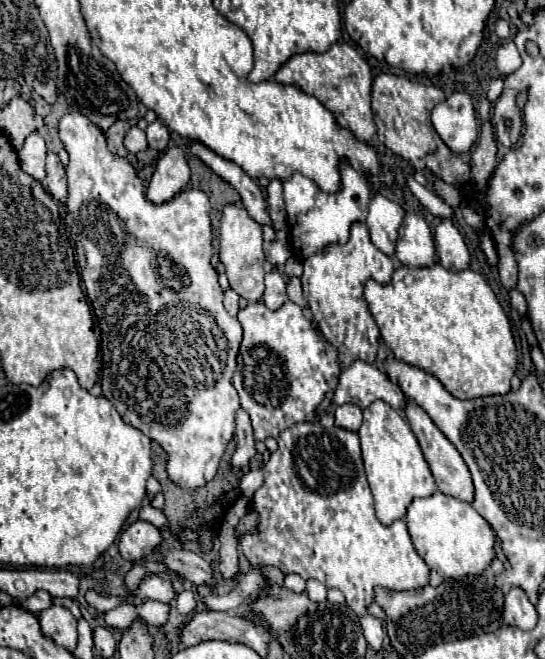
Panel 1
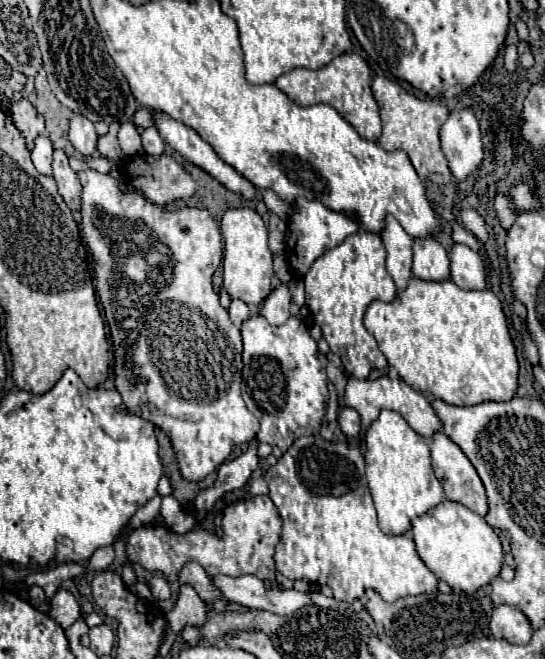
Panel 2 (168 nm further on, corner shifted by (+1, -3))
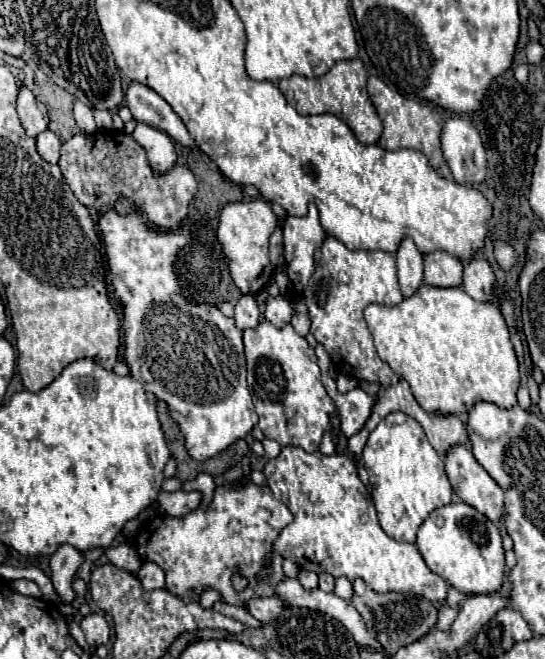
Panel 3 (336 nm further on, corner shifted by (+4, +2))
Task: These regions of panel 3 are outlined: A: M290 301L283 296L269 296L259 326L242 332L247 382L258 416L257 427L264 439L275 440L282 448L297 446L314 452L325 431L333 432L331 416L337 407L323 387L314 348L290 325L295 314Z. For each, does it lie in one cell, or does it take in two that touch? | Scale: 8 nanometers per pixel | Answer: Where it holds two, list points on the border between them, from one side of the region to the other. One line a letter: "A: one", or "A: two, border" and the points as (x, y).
A: two, border (262, 317), (278, 327), (289, 324)

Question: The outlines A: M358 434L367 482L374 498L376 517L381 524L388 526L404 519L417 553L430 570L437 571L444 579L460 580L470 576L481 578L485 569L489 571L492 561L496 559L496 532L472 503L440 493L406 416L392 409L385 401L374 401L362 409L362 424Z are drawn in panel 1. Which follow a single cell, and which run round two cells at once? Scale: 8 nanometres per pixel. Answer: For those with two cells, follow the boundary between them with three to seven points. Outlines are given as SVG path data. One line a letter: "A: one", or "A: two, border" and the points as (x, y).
A: two, border (438, 490), (429, 496), (415, 498), (406, 508), (405, 518)

